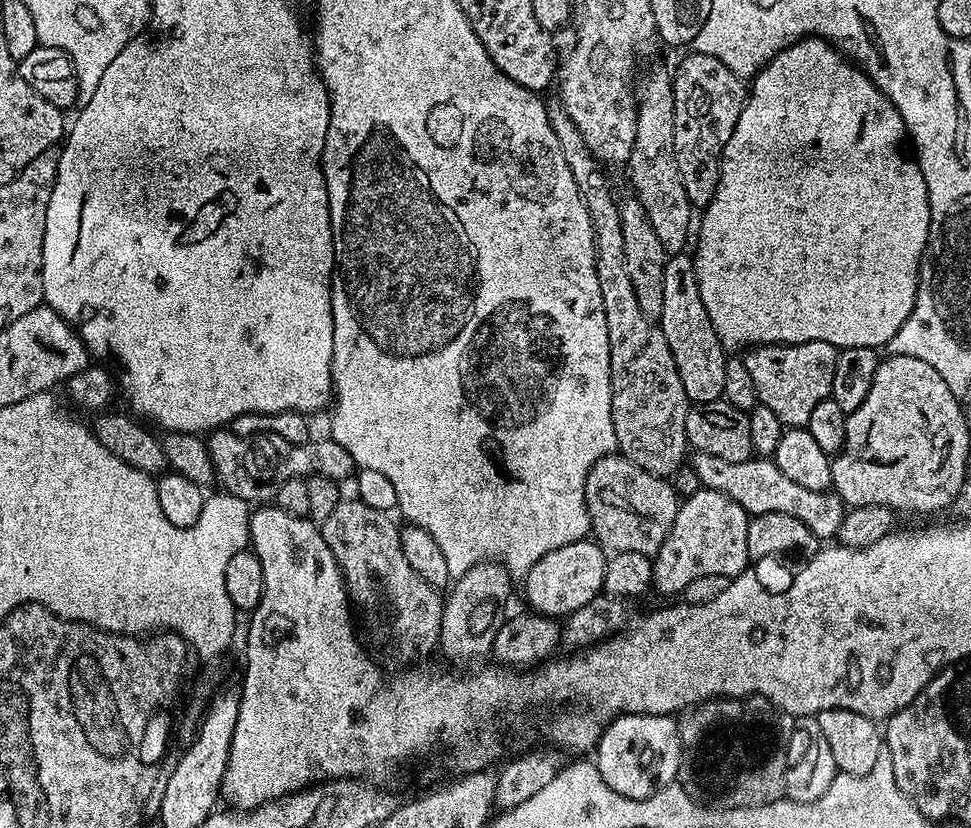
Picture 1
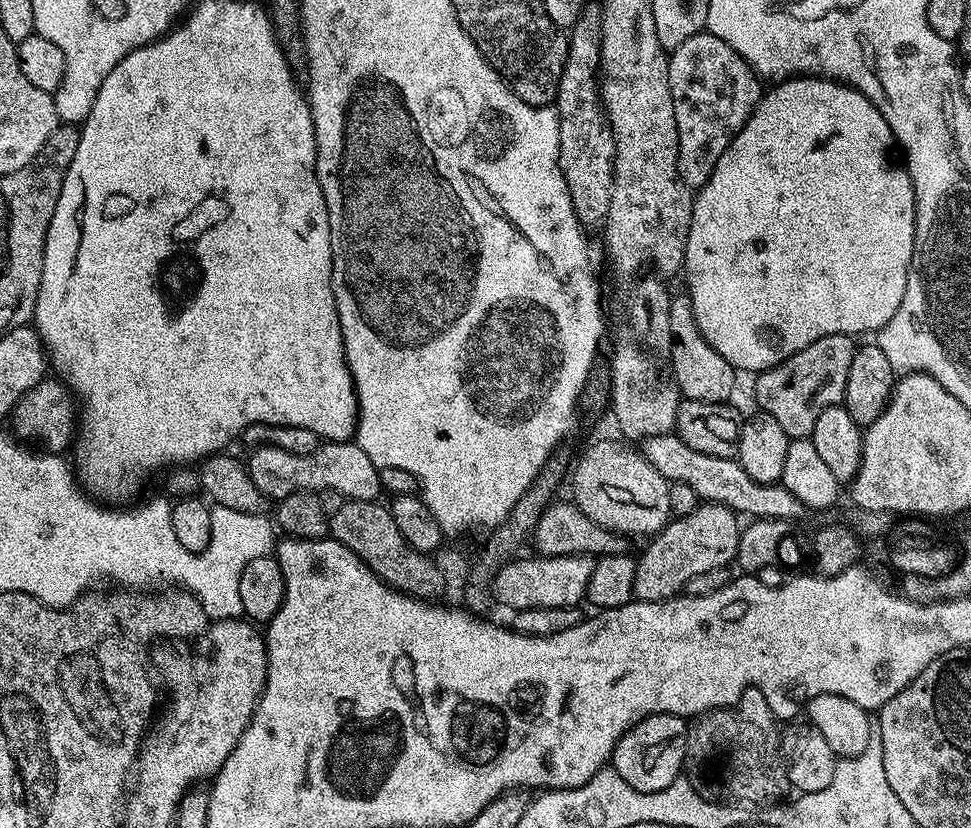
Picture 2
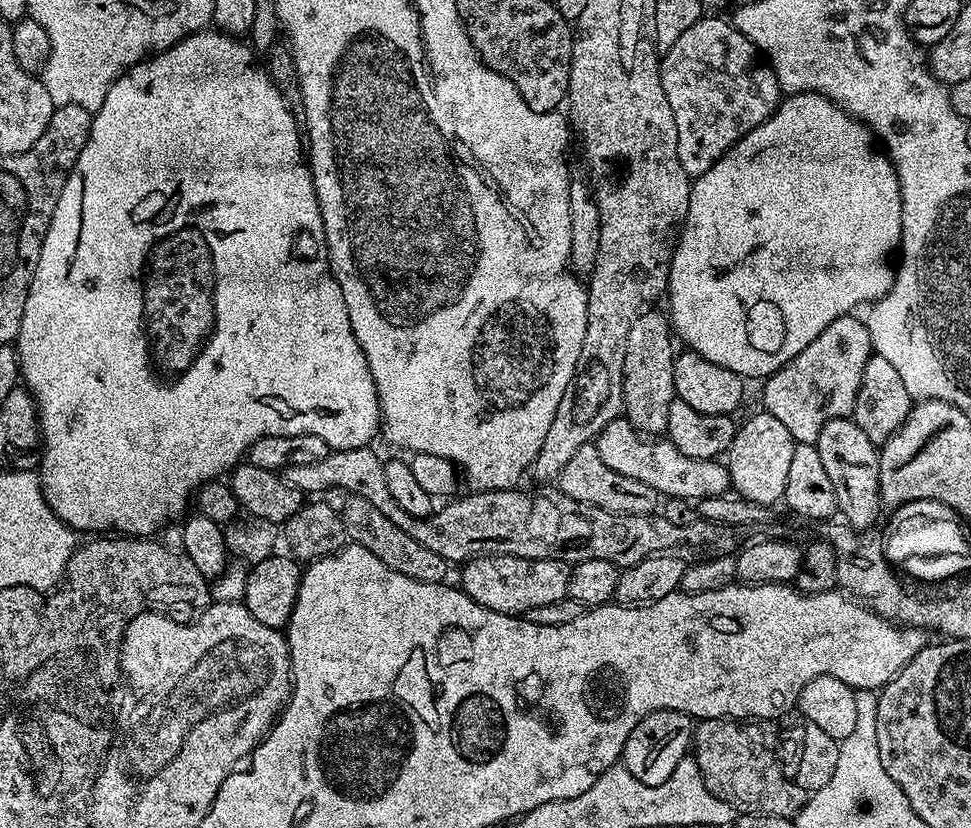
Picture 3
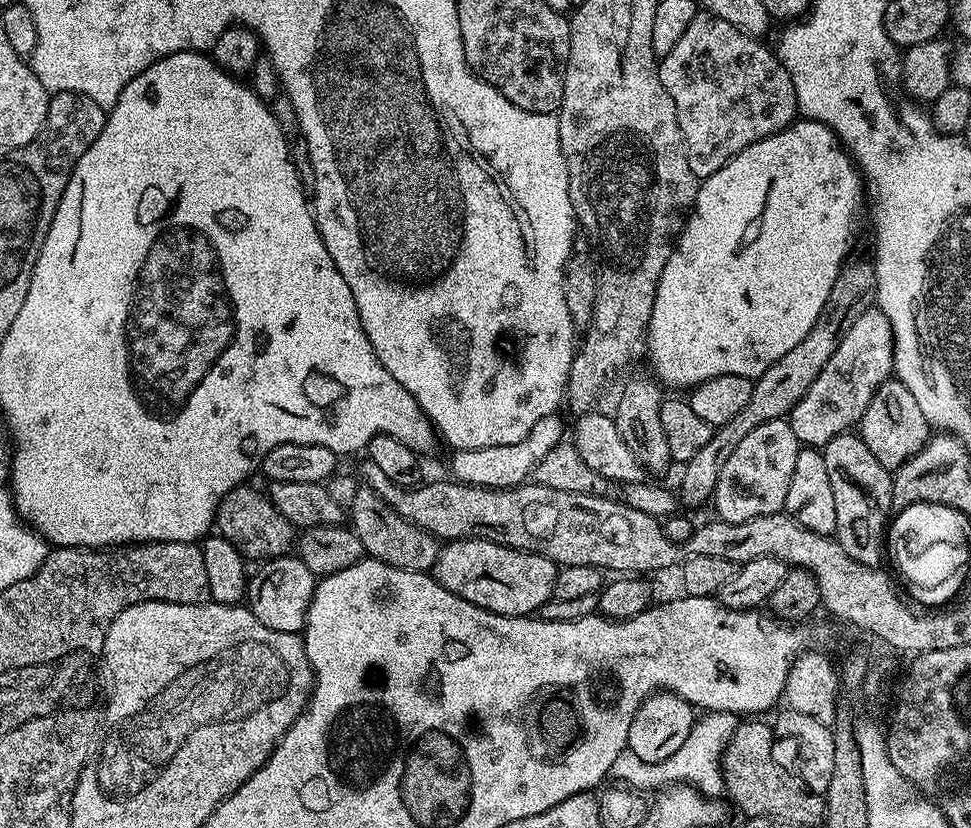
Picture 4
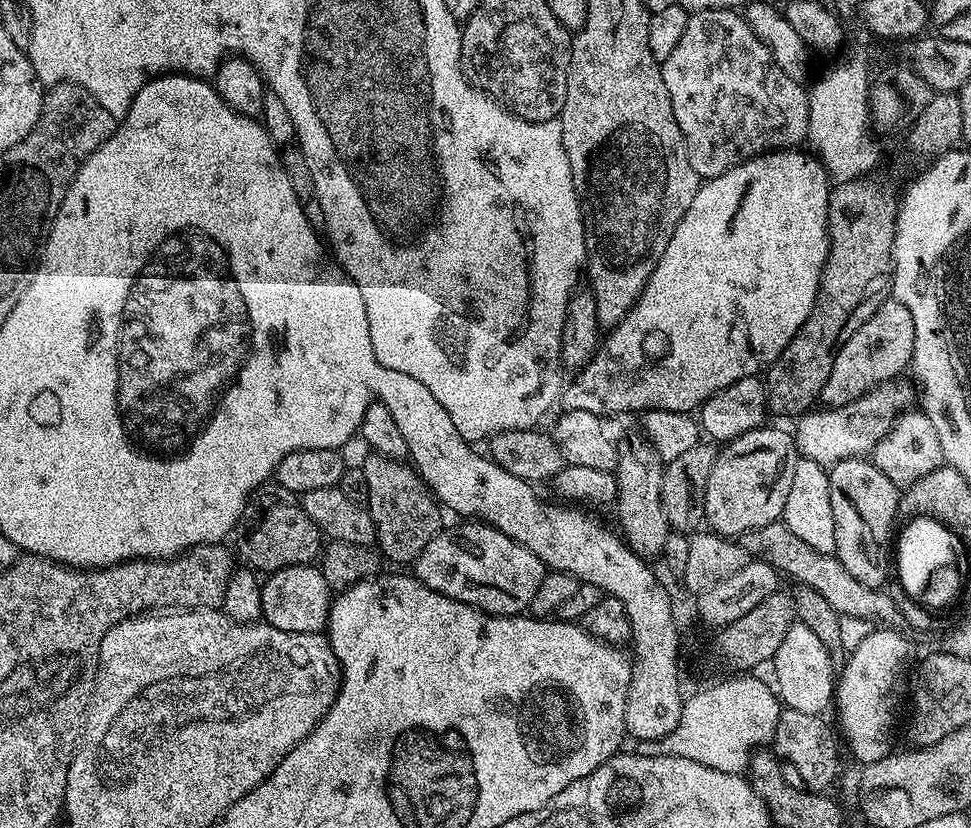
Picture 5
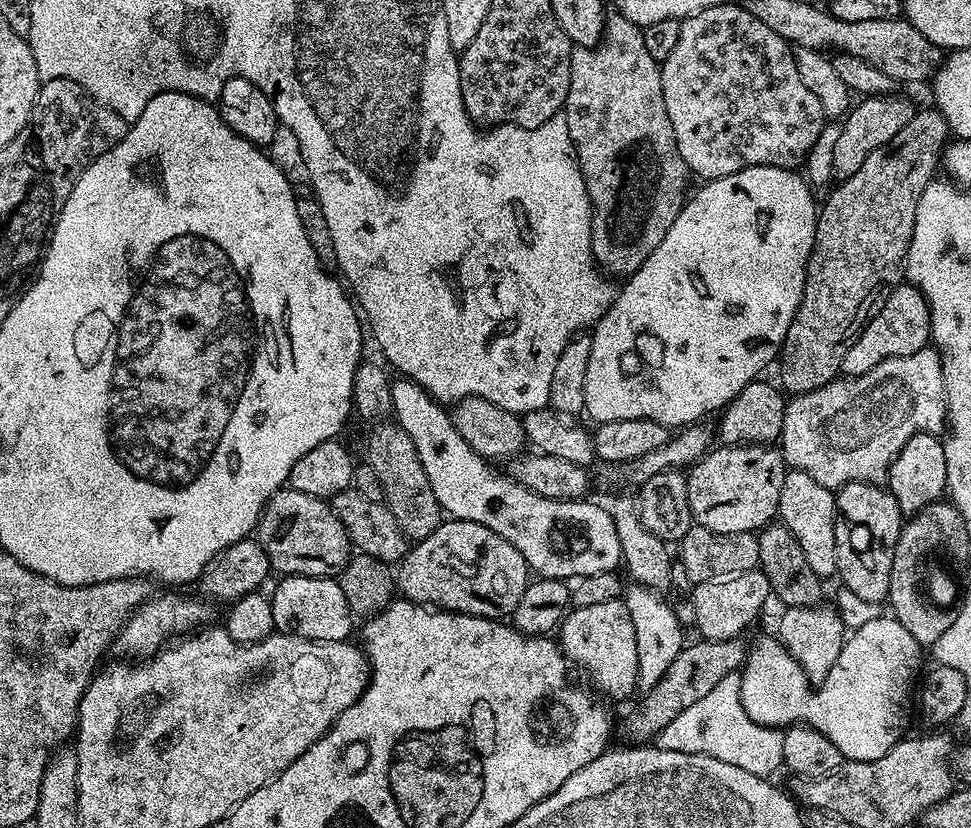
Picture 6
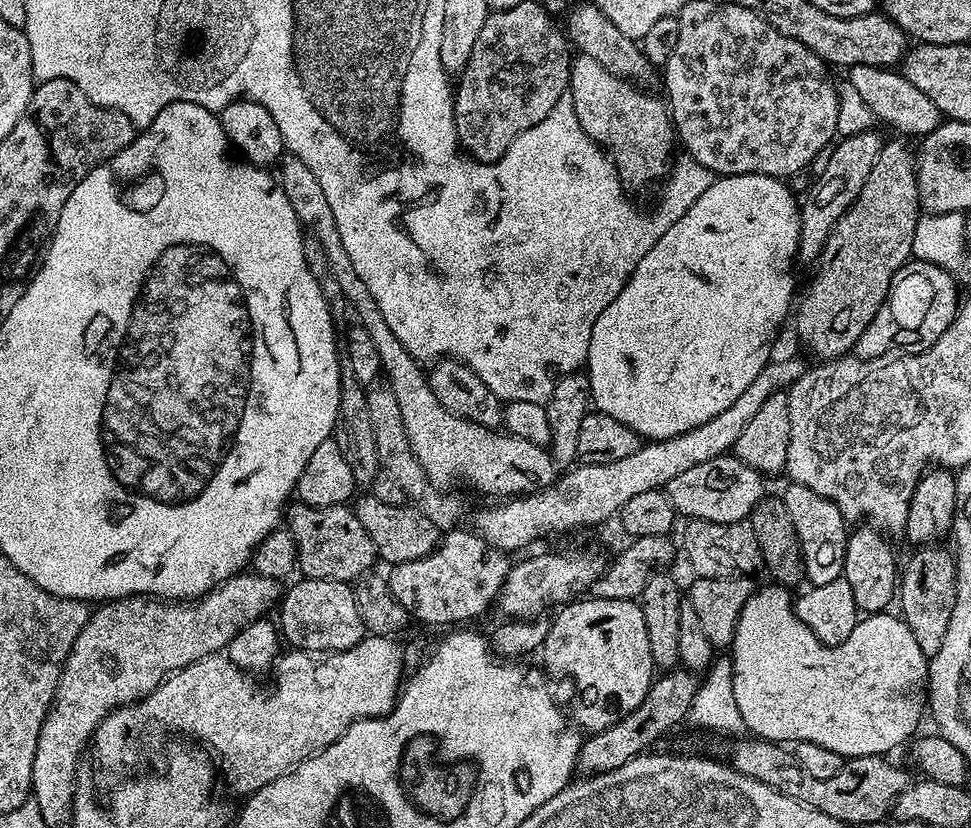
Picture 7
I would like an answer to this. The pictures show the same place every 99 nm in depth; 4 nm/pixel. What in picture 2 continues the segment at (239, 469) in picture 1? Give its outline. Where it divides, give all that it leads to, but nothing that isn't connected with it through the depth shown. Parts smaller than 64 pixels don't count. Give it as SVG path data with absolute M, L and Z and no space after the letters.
M352 440L324 442L310 454L290 454L290 450L261 444L247 455L246 467L254 486L258 486L260 493L272 502L295 492L319 494L326 490L338 490L345 500L376 500L382 492L376 464L370 462L366 450Z

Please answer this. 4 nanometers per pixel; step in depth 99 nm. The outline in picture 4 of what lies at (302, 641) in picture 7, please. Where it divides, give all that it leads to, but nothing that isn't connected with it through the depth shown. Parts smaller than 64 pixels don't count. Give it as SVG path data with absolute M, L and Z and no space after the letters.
M285 554L273 556L259 565L255 573L251 573L246 593L246 607L252 611L254 618L262 622L270 630L279 632L303 633L306 614L310 610L312 595L316 589L318 578L300 560L299 555Z

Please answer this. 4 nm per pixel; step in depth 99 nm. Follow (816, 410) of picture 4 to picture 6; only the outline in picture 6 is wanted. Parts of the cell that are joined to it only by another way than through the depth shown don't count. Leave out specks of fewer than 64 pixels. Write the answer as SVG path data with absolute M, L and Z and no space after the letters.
M901 282L883 304L876 310L876 315L865 324L859 336L846 350L844 368L865 372L887 356L909 356L918 350L929 347L932 327L930 326L930 310L924 295L911 282Z

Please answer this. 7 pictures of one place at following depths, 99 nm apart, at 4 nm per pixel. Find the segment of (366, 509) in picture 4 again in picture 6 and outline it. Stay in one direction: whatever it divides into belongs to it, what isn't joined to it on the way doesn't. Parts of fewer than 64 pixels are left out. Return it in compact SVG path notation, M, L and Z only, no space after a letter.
M380 422L373 428L376 429L368 436L366 462L374 466L374 474L378 474L378 480L382 482L383 503L387 504L390 514L394 514L394 522L398 522L409 541L426 538L441 524L442 509L418 458L414 438L410 438L410 434L396 422Z

